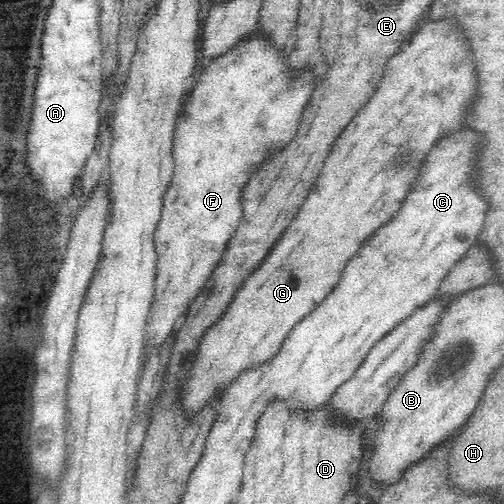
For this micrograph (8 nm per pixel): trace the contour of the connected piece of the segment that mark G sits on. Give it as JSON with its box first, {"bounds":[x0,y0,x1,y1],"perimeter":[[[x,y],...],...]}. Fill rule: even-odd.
{"bounds":[181,20,476,410],"perimeter":[[[450,20],[420,23],[412,33],[411,41],[402,44],[401,49],[386,60],[376,92],[364,104],[364,108],[356,112],[354,120],[348,122],[340,138],[336,139],[315,185],[292,219],[292,224],[272,247],[264,263],[247,276],[230,308],[202,337],[194,366],[181,390],[183,406],[187,410],[198,410],[204,406],[212,398],[214,390],[224,390],[242,370],[270,360],[296,324],[334,290],[346,262],[358,252],[358,246],[364,244],[401,207],[410,191],[410,184],[416,180],[420,166],[432,148],[432,142],[436,142],[448,130],[462,128],[462,122],[458,120],[464,118],[464,106],[468,104],[468,98],[474,96],[474,84],[476,78],[470,52],[464,46],[460,30],[452,26]],[[404,150],[412,152],[410,166],[404,166],[398,172],[392,162],[394,156]]]}

